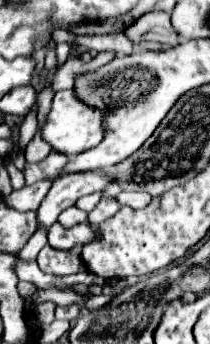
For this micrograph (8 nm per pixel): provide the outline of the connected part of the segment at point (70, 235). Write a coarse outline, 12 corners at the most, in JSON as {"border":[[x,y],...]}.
{"border":[[59,222],[49,228],[49,246],[57,250],[81,248],[93,240],[89,224],[65,230]]}

